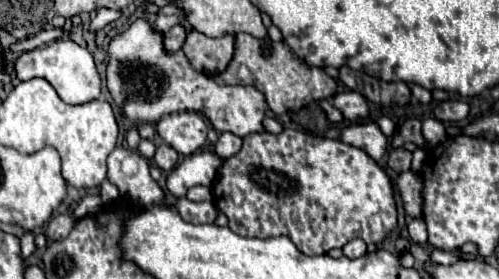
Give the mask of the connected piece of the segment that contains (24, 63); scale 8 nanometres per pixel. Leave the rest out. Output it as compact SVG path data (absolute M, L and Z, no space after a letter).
M54 40L44 48L24 52L16 62L16 74L20 80L30 80L36 76L48 80L66 104L86 104L90 100L100 98L102 82L100 82L94 58L86 48L78 46L72 40Z

